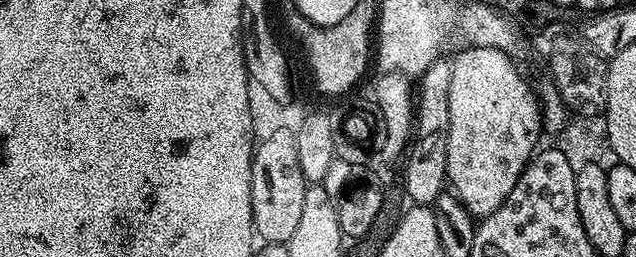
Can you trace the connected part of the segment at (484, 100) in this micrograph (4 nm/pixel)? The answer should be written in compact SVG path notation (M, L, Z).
M470 47L464 48L463 53L459 57L459 62L454 62L451 70L451 82L449 83L449 147L447 148L447 179L450 188L453 190L459 202L468 209L472 217L482 219L493 215L493 211L497 211L497 207L501 207L501 203L505 203L505 199L509 195L509 191L513 191L513 183L517 183L517 179L523 173L523 169L532 159L536 152L537 146L540 144L539 133L544 132L543 128L543 114L536 90L533 85L530 85L525 78L519 74L519 69L516 62L509 55L505 55L499 49L493 47L477 47L472 49Z

